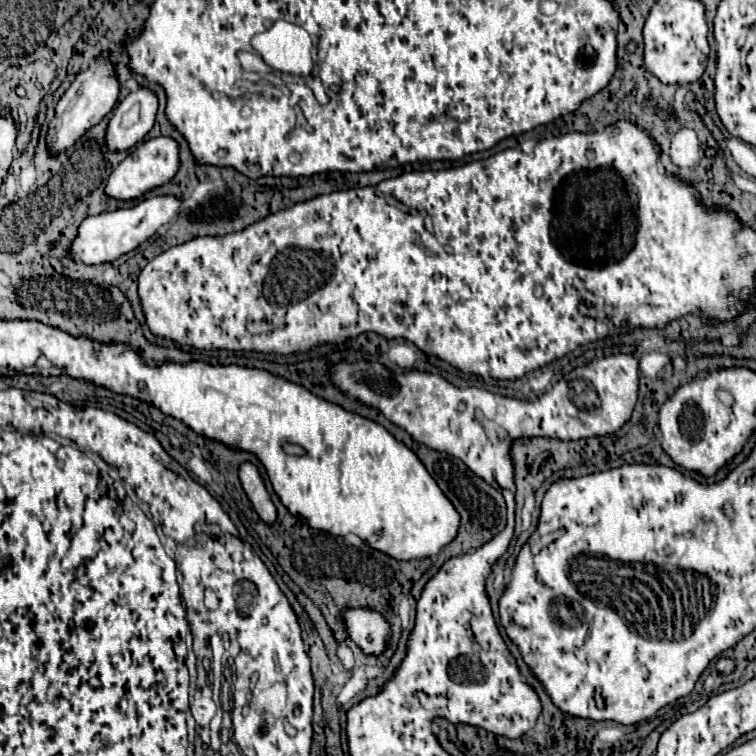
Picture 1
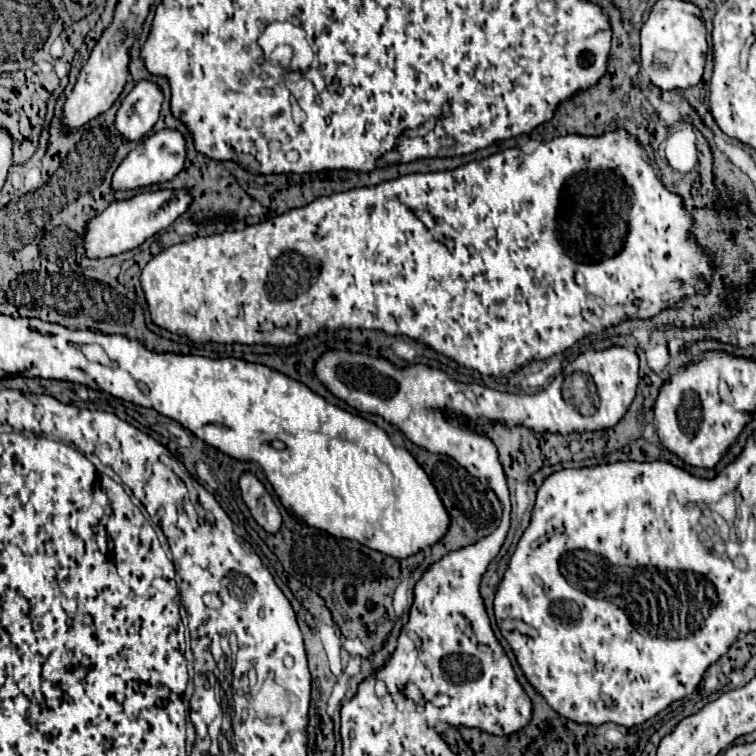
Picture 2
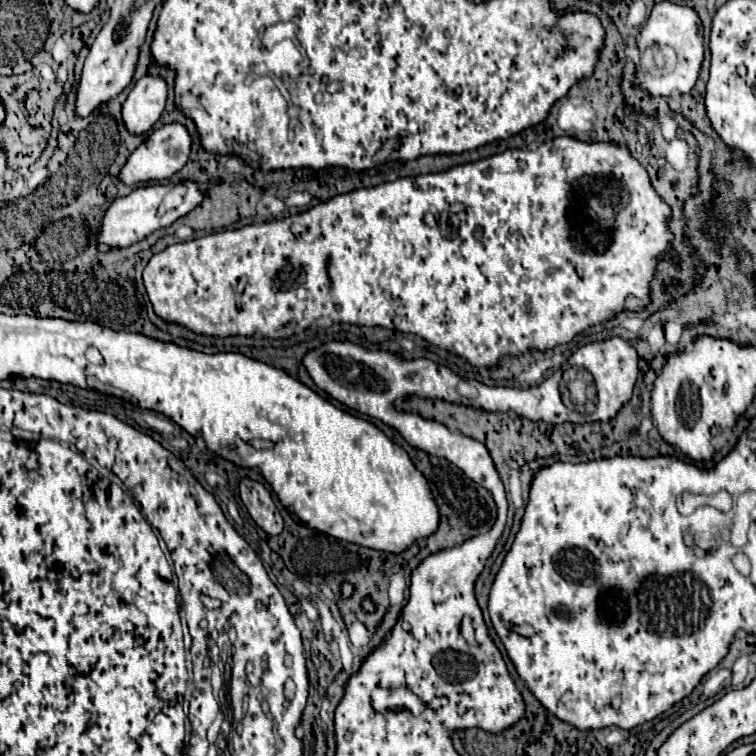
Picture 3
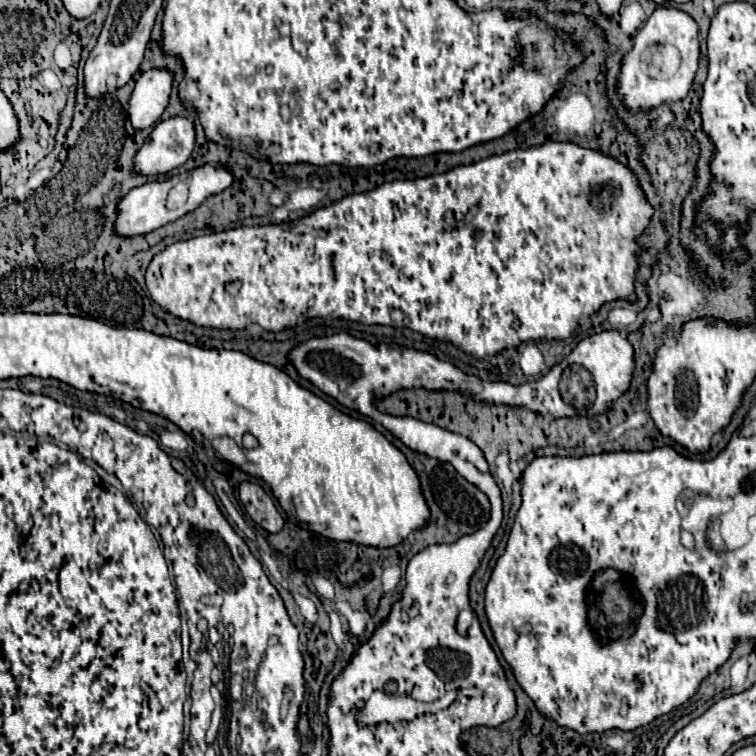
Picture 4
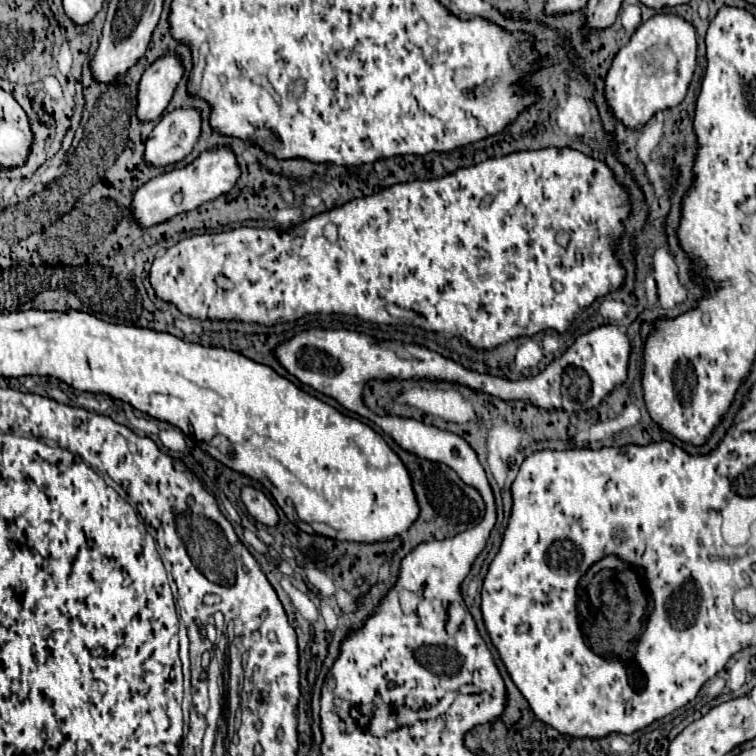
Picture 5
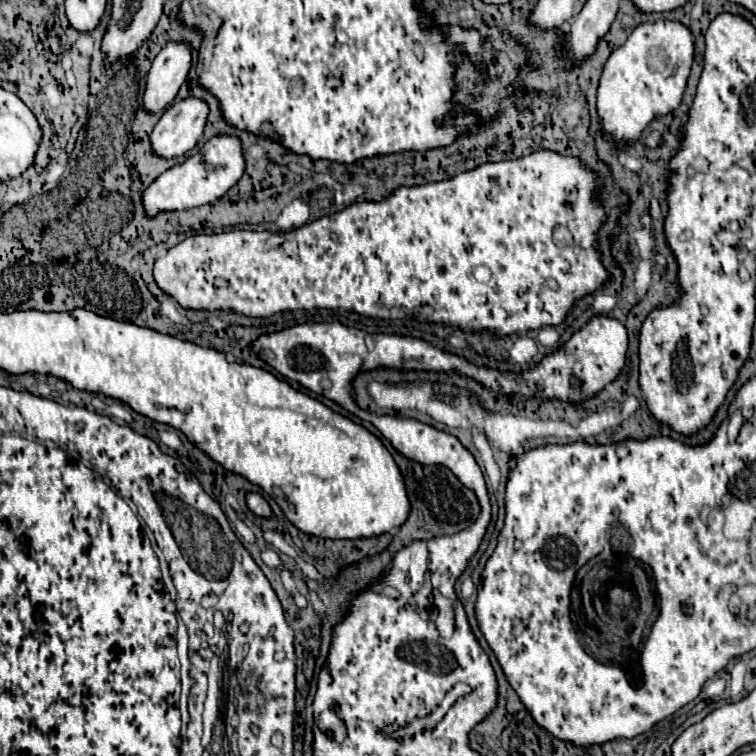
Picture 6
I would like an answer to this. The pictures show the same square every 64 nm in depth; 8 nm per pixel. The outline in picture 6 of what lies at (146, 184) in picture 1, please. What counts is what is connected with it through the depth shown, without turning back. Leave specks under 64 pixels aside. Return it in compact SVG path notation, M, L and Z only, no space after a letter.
M186 98L172 104L150 134L150 150L158 158L178 158L202 138L208 116L206 102Z

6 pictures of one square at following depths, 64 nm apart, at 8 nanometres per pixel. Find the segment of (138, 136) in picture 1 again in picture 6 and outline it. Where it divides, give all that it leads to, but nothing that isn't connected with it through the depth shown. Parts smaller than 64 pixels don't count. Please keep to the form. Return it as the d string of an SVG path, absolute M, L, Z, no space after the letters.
M168 42L154 58L142 96L142 106L148 114L156 114L172 104L182 82L190 72L190 48Z

